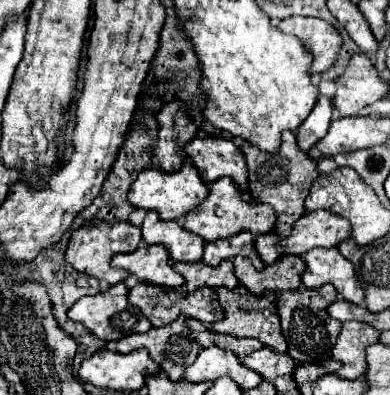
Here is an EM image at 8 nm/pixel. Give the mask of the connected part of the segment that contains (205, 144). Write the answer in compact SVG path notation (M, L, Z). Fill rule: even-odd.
M196 137L184 147L184 153L192 159L204 183L212 183L218 177L232 177L240 189L248 189L248 167L244 153L230 139Z

